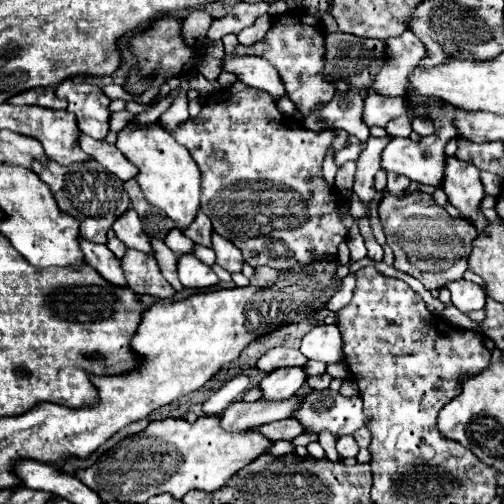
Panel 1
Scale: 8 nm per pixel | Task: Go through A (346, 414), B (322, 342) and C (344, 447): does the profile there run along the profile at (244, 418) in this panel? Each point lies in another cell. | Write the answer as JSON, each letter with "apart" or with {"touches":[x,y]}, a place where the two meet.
{"A":{"touches":[300,405]},"B":"apart","C":"apart"}

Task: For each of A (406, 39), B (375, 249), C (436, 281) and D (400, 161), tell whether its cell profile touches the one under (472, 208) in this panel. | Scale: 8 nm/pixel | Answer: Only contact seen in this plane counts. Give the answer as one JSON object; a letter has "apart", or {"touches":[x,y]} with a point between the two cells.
{"A":"apart","B":"apart","C":{"touches":[471,224]},"D":{"touches":[444,172]}}

